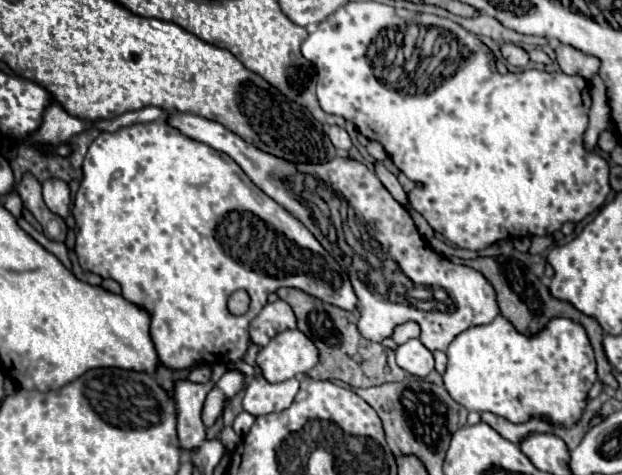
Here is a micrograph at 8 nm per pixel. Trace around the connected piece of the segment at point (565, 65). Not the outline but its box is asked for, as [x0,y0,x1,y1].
[556,44,600,80]

